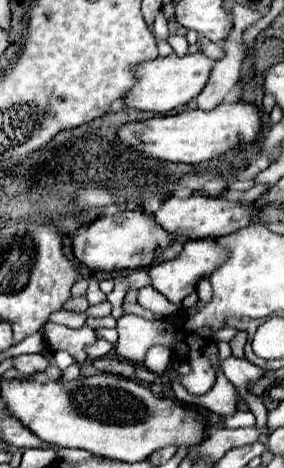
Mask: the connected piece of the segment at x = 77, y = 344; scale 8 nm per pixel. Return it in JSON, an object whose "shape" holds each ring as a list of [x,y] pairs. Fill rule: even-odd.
{"shape":[[[47,323],[45,339],[53,351],[67,351],[81,365],[87,361],[85,345],[91,345],[97,337],[89,325],[83,325],[81,329],[71,329],[65,325]]]}

